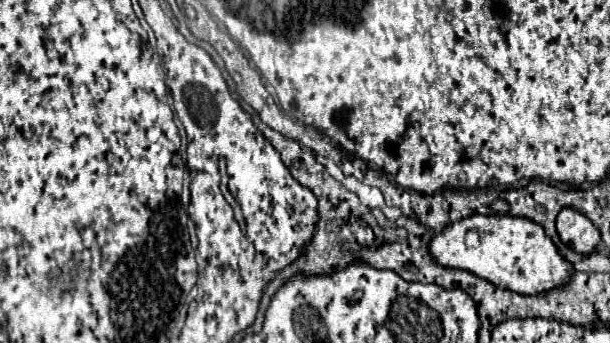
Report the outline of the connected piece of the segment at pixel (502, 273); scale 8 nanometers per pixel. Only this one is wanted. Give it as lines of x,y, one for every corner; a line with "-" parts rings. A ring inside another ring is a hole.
475,214
445,226
443,232
429,240
429,254
439,266
467,270
499,288
509,288
517,294
541,294
541,290
549,290
549,286
557,286
557,282
565,282
565,274
573,270
573,266
565,266
565,258
557,254
555,244
541,226
529,222
527,218
499,214
-
469,230
479,232
481,244
477,248
467,248
465,244

